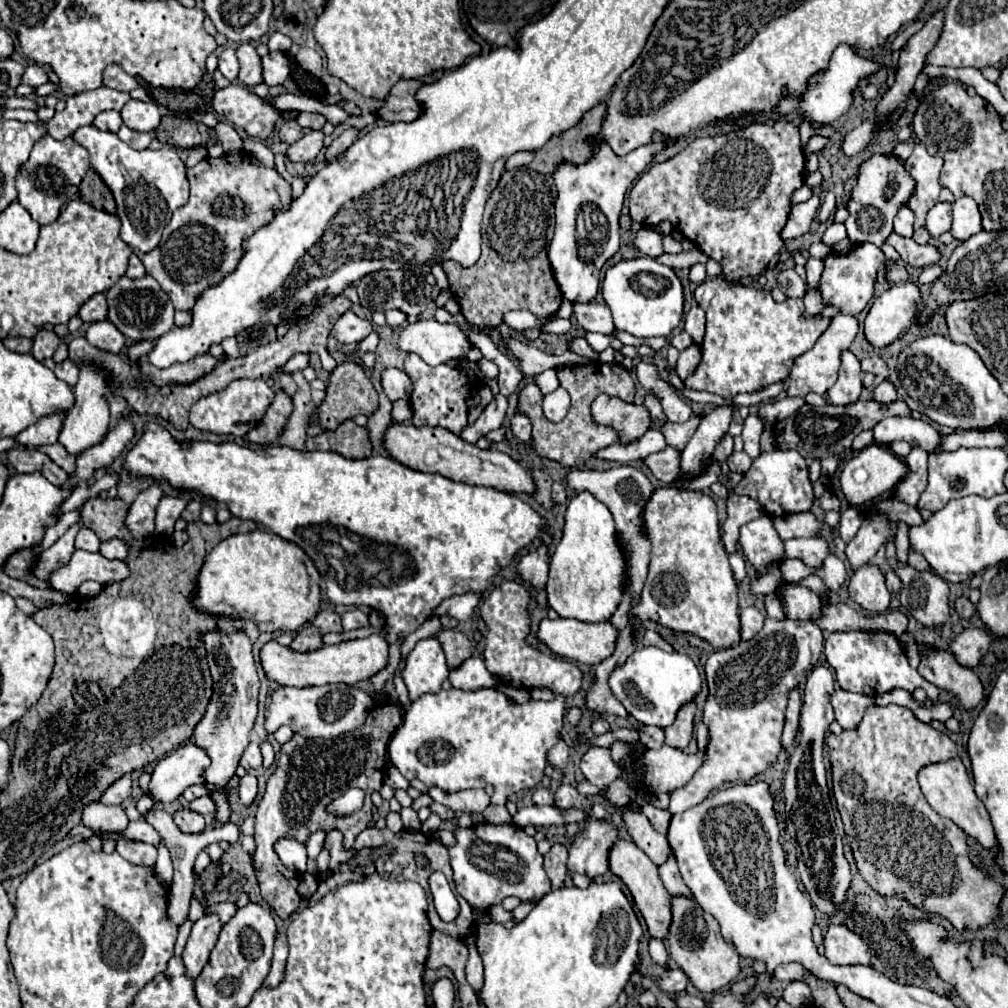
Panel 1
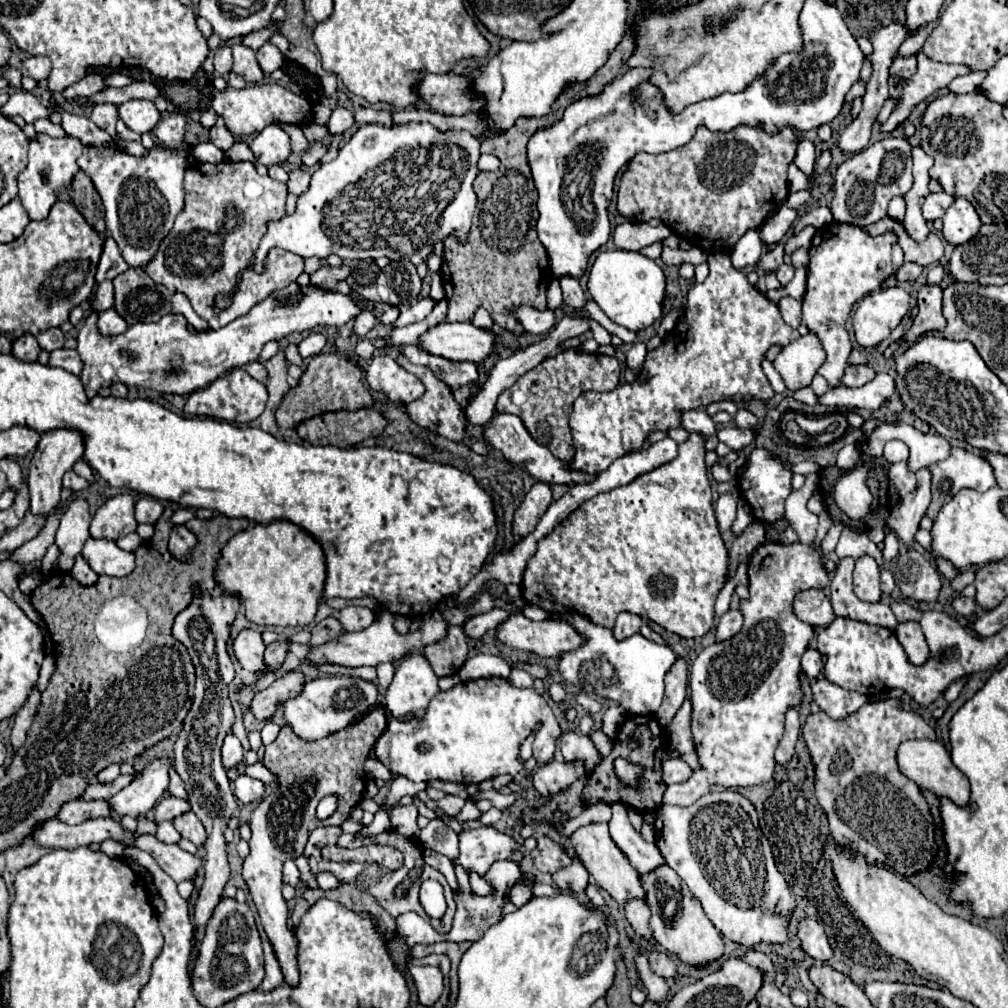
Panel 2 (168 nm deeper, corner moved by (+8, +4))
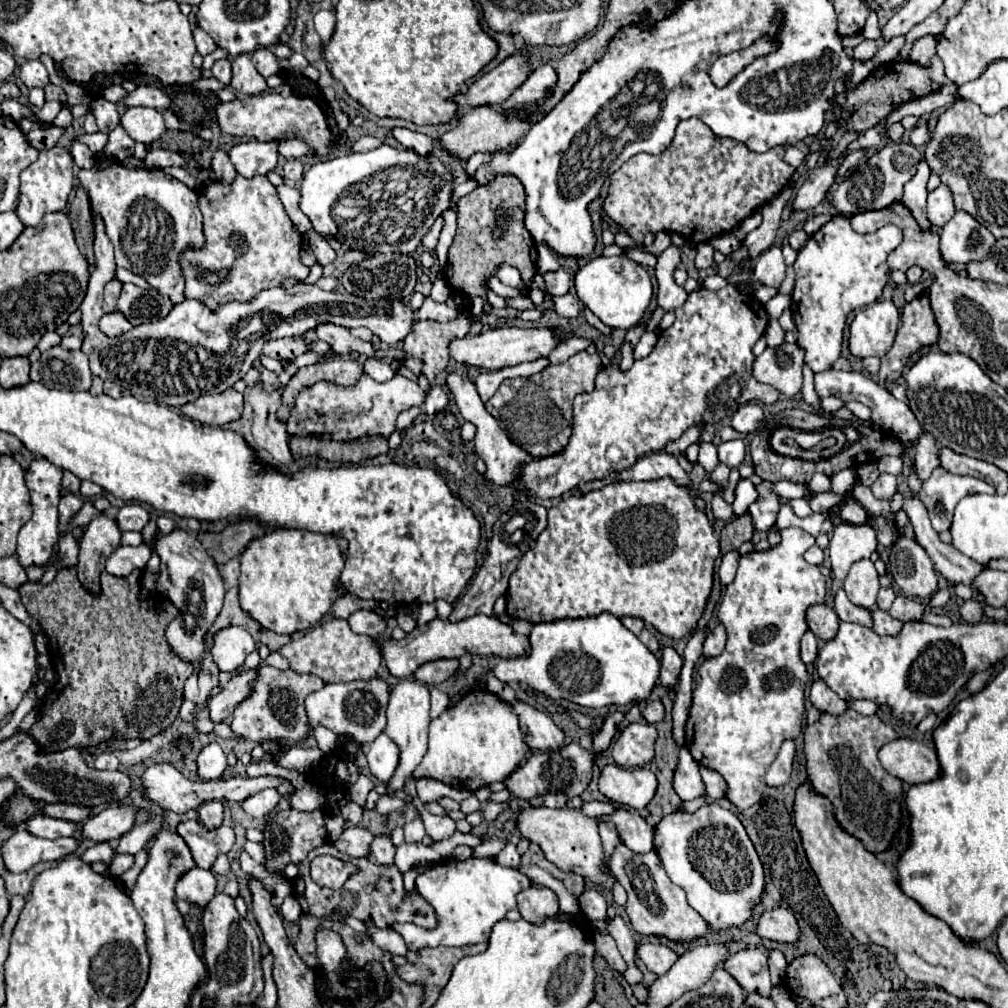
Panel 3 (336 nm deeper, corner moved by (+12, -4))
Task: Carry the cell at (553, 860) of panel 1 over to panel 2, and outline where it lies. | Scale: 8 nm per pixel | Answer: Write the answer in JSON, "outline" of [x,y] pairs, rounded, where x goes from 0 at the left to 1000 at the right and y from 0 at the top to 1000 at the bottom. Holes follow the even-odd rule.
{"outline":[[[544,829],[534,831],[532,843],[528,843],[528,851],[532,861],[542,867],[550,867],[552,863],[565,857],[565,849],[562,847],[562,843],[554,835],[546,833]]]}

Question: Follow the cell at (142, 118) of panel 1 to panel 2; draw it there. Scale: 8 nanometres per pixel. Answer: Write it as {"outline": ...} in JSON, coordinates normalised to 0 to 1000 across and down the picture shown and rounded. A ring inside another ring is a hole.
{"outline":[[[127,99],[117,105],[117,111],[119,119],[137,133],[149,131],[159,117],[159,111],[149,99]]]}

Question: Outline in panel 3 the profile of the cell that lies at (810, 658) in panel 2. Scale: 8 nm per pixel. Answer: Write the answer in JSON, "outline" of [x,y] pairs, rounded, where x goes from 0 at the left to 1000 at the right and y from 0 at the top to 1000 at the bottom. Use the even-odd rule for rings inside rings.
{"outline":[[[800,625],[800,629],[796,631],[796,655],[800,659],[808,657],[812,649],[812,639],[810,639],[810,631],[806,625]]]}

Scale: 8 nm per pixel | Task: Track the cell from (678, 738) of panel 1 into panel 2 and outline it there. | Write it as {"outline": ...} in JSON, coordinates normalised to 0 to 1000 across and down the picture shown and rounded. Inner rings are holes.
{"outline":[[[673,653],[669,663],[661,671],[661,690],[651,706],[651,714],[657,722],[663,722],[667,710],[671,710],[671,706],[675,704],[677,696],[681,694],[681,683],[683,683],[683,663],[681,657]]]}

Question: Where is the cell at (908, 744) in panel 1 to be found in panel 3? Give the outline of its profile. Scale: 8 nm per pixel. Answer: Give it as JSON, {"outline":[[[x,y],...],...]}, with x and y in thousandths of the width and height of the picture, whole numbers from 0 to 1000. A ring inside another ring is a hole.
{"outline":[[[839,704],[833,710],[815,706],[813,712],[808,718],[800,720],[800,724],[798,724],[800,764],[802,764],[802,774],[804,774],[806,782],[827,796],[829,812],[831,812],[833,819],[839,825],[843,825],[845,829],[849,829],[851,833],[855,833],[859,843],[863,843],[867,847],[885,839],[889,823],[893,821],[893,815],[895,815],[895,794],[897,794],[895,776],[889,770],[881,768],[869,750],[871,744],[879,736],[889,734],[889,732],[891,732],[891,728],[881,718],[877,718],[871,710],[855,710],[847,704]]]}

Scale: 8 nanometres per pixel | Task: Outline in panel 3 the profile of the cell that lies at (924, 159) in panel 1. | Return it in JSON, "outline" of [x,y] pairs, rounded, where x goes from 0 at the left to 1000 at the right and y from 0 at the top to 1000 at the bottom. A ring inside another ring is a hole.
{"outline":[[[915,159],[911,163],[909,175],[897,185],[897,196],[895,196],[895,202],[905,210],[905,214],[909,216],[909,220],[917,228],[921,228],[925,224],[923,218],[921,218],[921,214],[919,214],[919,194],[921,194],[919,183],[921,183],[921,175],[923,175],[923,167]]]}

